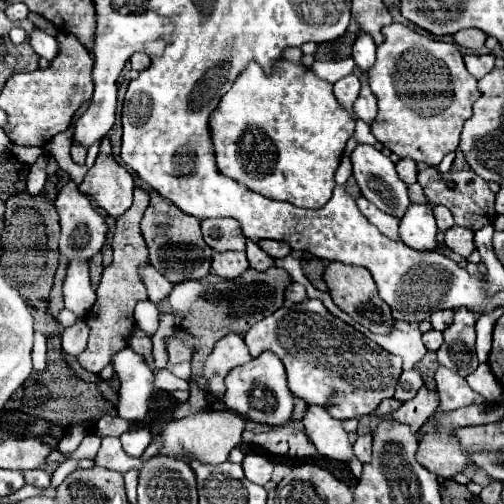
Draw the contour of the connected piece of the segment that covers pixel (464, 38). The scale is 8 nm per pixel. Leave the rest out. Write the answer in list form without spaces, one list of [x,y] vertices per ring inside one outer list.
[[[462,29],[458,33],[452,35],[454,37],[454,43],[466,47],[466,49],[482,49],[484,47],[484,41],[486,41],[486,35],[480,31],[480,29]]]

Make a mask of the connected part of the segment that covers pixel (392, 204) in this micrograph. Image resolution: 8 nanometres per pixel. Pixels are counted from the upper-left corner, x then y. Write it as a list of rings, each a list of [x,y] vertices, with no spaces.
[[[364,143],[356,145],[356,149],[352,151],[350,159],[354,161],[352,163],[352,167],[354,167],[354,179],[358,181],[358,185],[362,189],[362,195],[370,203],[374,203],[380,211],[390,213],[390,215],[394,215],[394,217],[400,219],[404,215],[406,207],[410,205],[410,199],[408,199],[408,193],[406,193],[406,183],[402,183],[400,177],[394,171],[392,159],[386,157],[386,155],[382,155],[374,145],[364,145]]]

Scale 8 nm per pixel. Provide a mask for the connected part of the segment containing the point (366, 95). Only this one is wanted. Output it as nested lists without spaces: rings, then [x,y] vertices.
[[[362,87],[360,95],[354,103],[354,113],[358,119],[362,119],[364,123],[372,125],[372,121],[376,119],[376,95],[370,91],[370,87]]]

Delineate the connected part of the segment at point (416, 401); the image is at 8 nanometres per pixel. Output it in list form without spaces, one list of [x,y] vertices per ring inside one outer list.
[[[422,385],[416,397],[404,401],[402,407],[392,413],[392,417],[400,423],[406,421],[406,425],[410,425],[410,429],[416,433],[422,427],[422,423],[436,411],[436,407],[438,407],[438,391],[430,389],[428,385]]]

